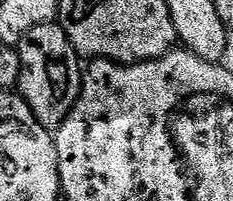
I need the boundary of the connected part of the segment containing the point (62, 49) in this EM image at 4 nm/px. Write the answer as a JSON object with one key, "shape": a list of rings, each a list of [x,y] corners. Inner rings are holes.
{"shape":[[[46,22],[25,32],[23,39],[17,43],[17,49],[21,60],[18,93],[27,101],[33,116],[37,116],[41,125],[59,127],[65,116],[69,116],[79,98],[79,89],[83,87],[84,67],[80,54],[73,48],[63,27],[55,22]]]}

